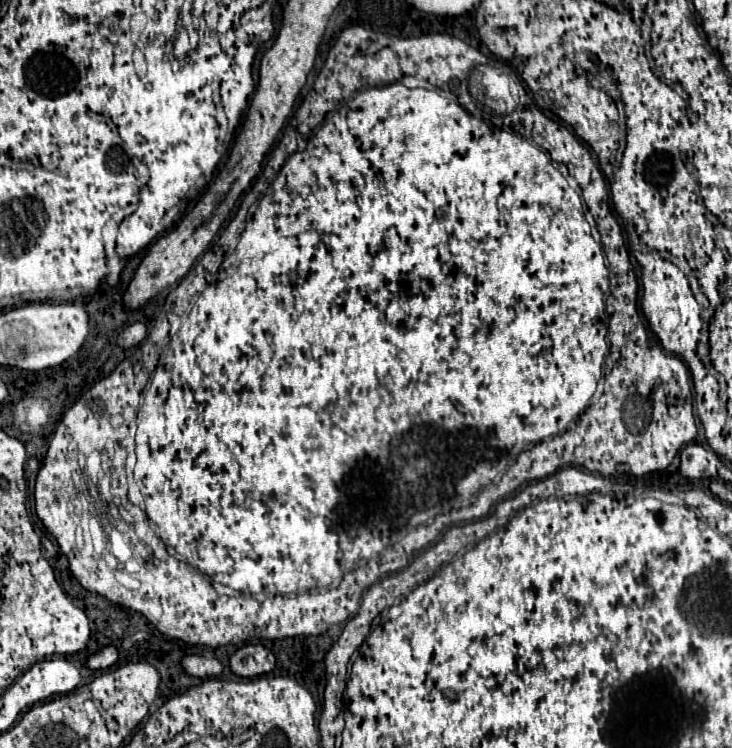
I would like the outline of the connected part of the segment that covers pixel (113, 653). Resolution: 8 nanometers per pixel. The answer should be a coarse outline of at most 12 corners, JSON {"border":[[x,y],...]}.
{"border":[[105,646],[87,660],[93,670],[113,666],[117,648]]}

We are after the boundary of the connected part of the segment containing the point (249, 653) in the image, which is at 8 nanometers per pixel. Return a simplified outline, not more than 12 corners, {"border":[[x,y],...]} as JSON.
{"border":[[261,644],[231,656],[231,670],[243,678],[269,674],[275,656]]}

